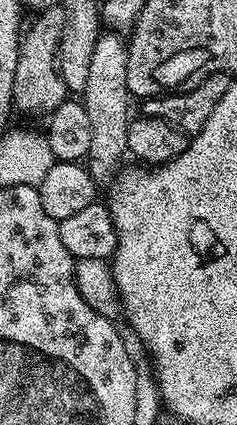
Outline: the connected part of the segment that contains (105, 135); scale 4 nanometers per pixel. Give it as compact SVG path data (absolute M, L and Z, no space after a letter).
M111 30L101 31L99 38L94 43L94 52L90 57L90 72L82 93L82 103L86 115L90 117L90 150L86 157L86 165L88 164L89 174L98 183L106 183L105 185L113 179L114 173L121 167L120 159L128 152L128 125L130 123L128 100L130 101L130 93L126 82L127 61L128 49L125 37L121 33Z

